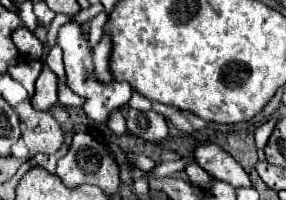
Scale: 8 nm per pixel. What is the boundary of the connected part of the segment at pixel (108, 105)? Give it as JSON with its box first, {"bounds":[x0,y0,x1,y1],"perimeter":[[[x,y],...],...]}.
{"bounds":[57,23,131,123],"perimeter":[[[65,23],[59,33],[57,33],[57,45],[61,47],[63,51],[63,59],[65,59],[65,71],[67,71],[67,85],[73,93],[81,95],[87,99],[87,103],[83,105],[83,111],[87,113],[89,119],[93,119],[95,123],[107,123],[109,121],[109,115],[117,109],[121,109],[123,105],[129,103],[131,99],[131,85],[129,83],[109,83],[109,85],[103,85],[99,83],[95,77],[93,77],[93,51],[89,49],[89,43],[87,39],[83,37],[81,33],[81,25],[77,23]]]}

